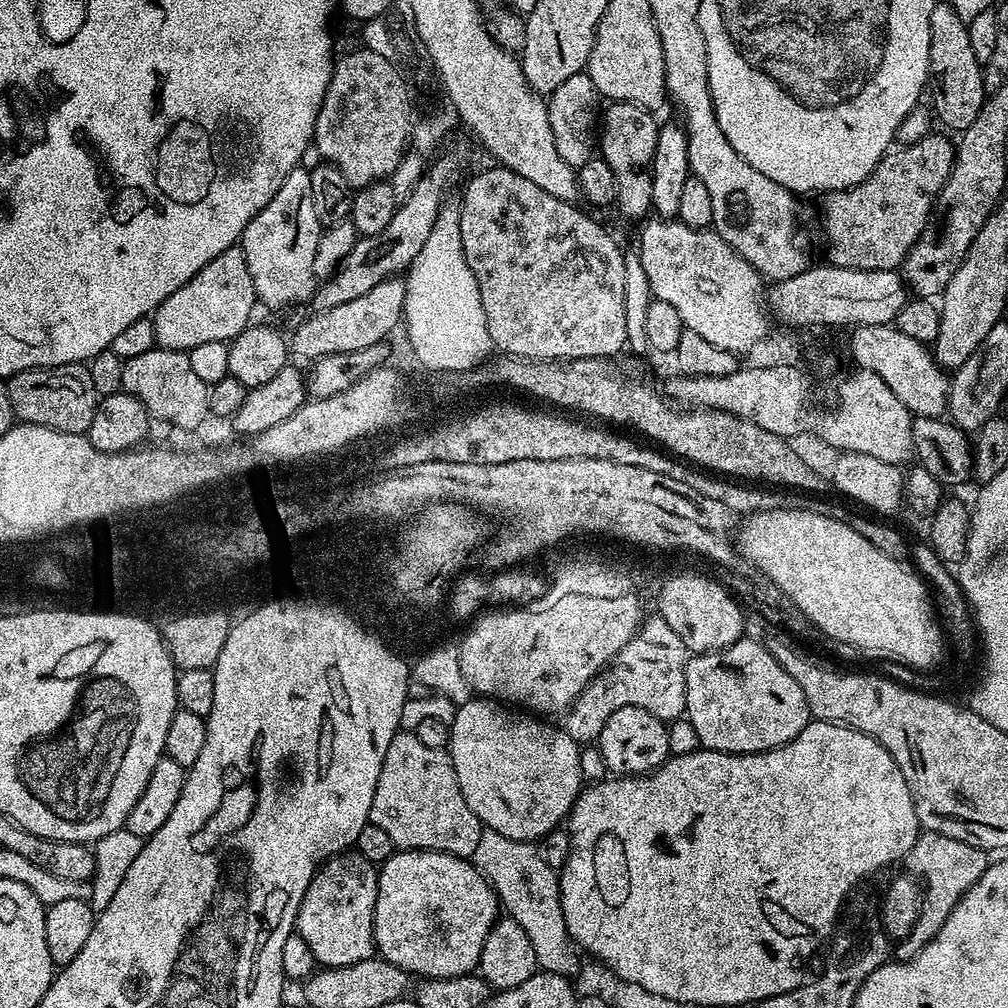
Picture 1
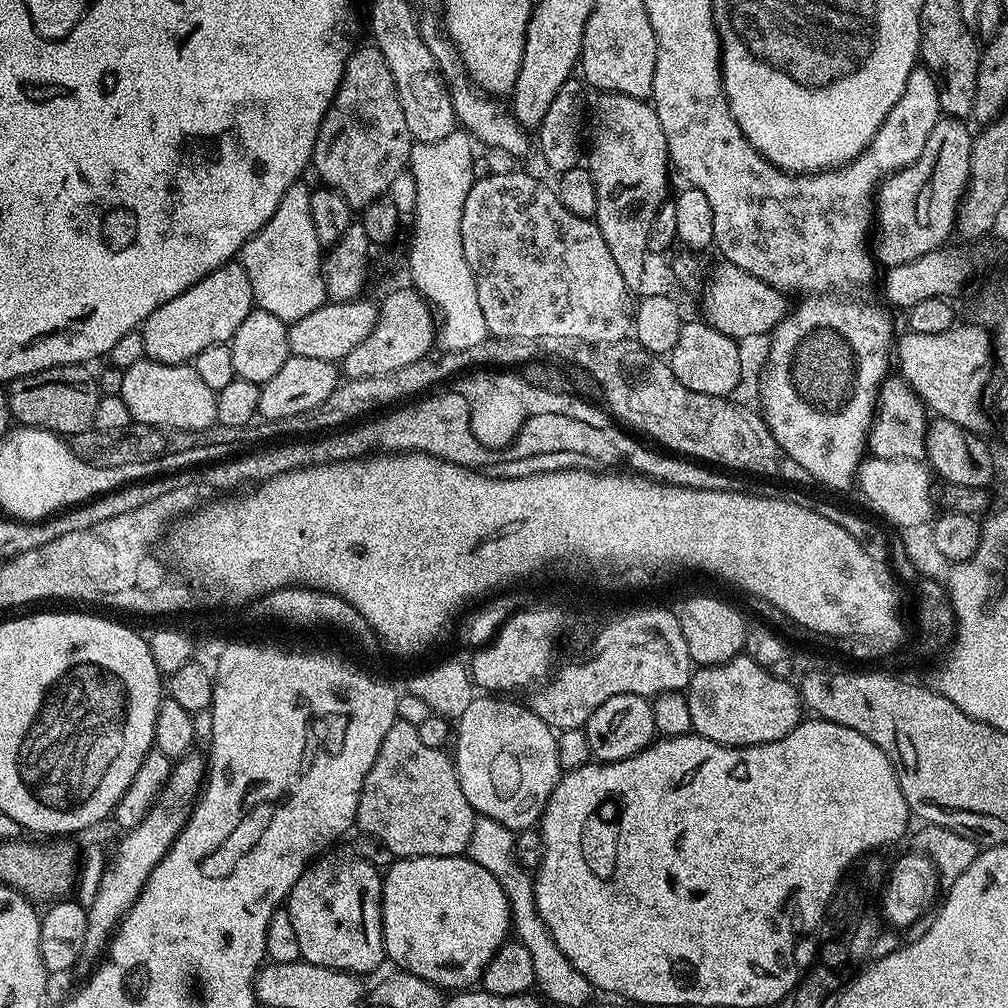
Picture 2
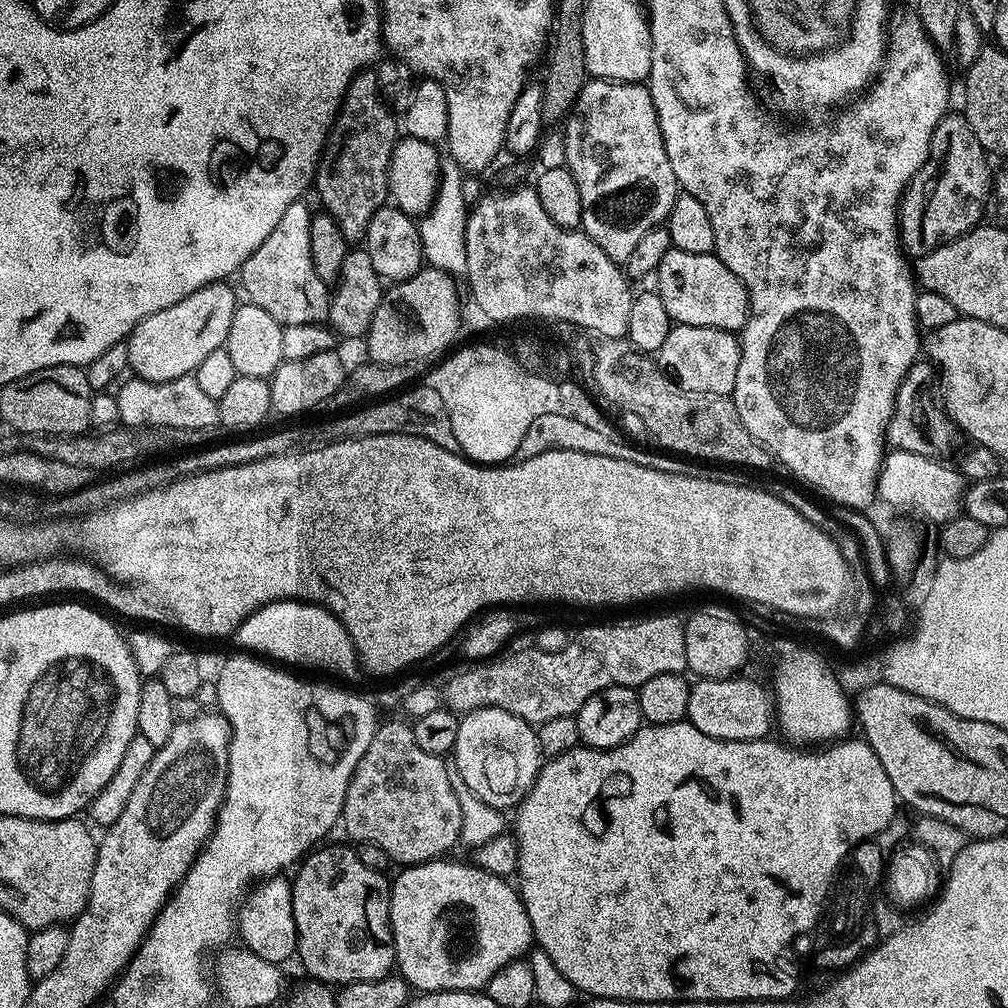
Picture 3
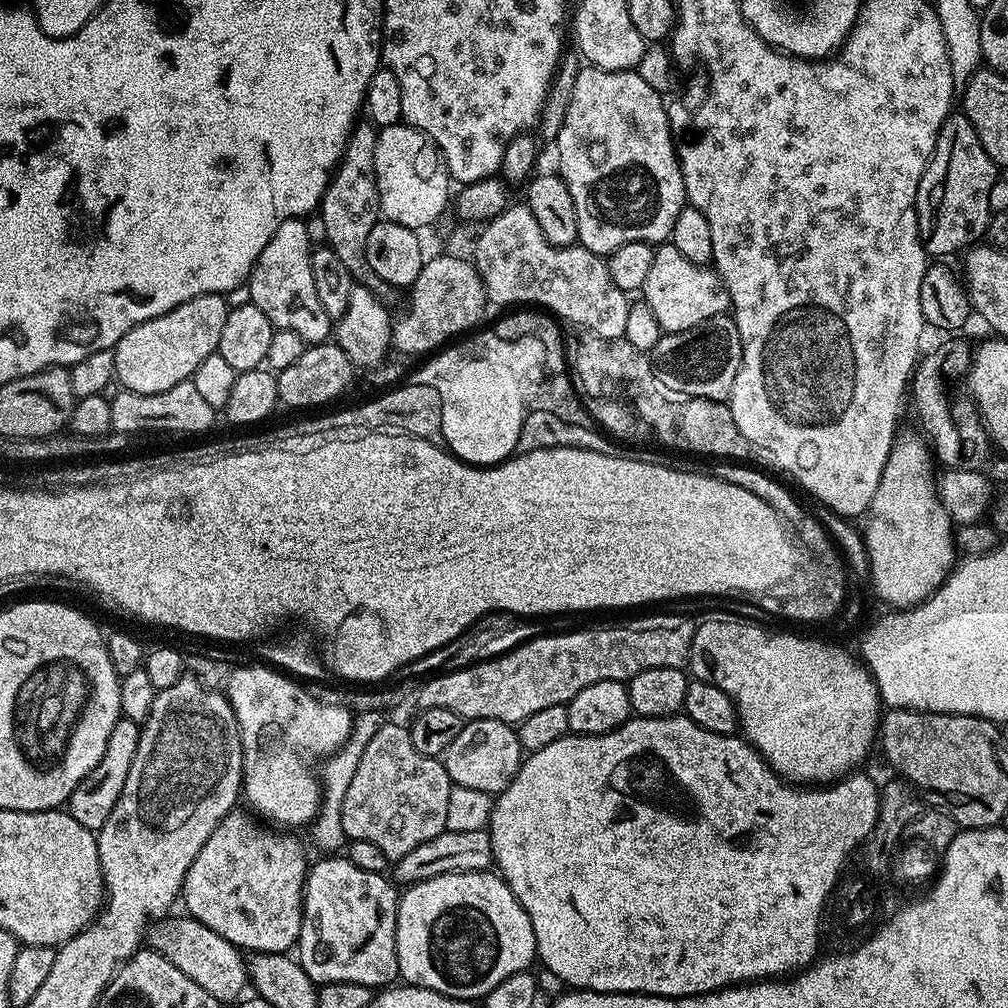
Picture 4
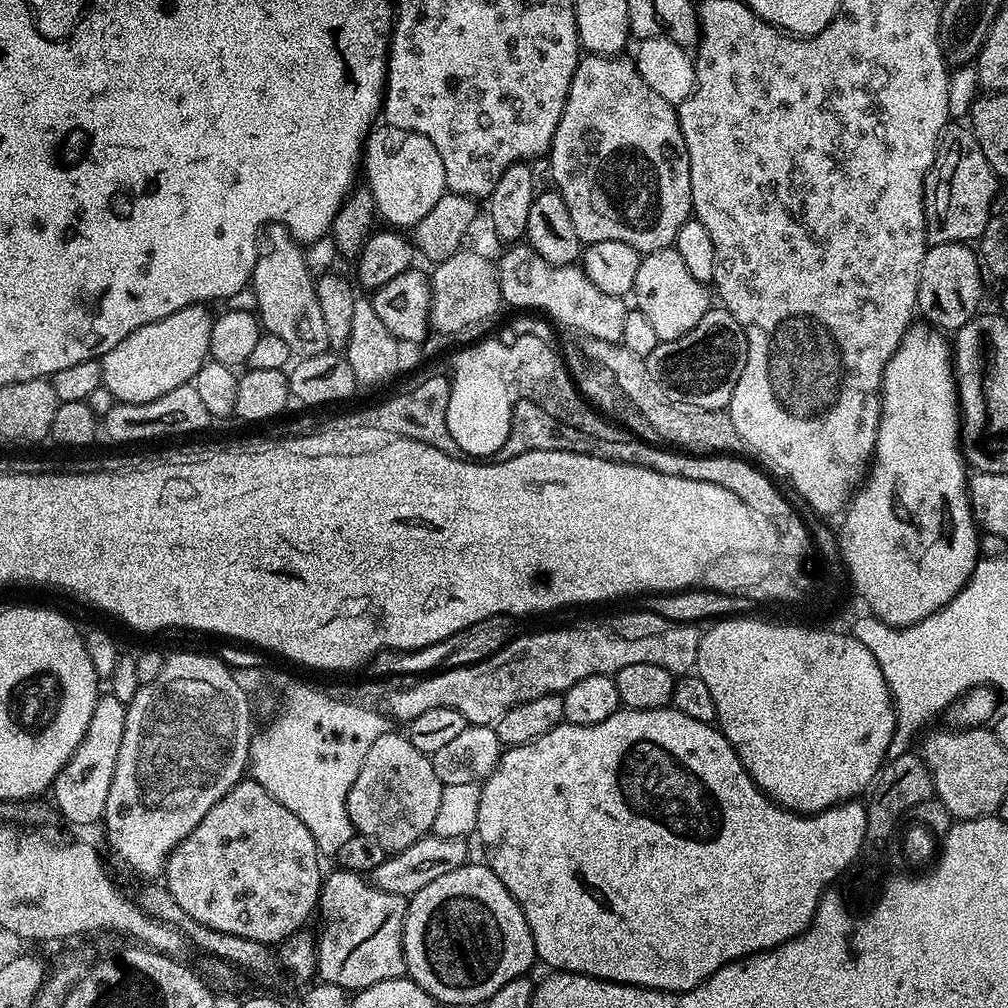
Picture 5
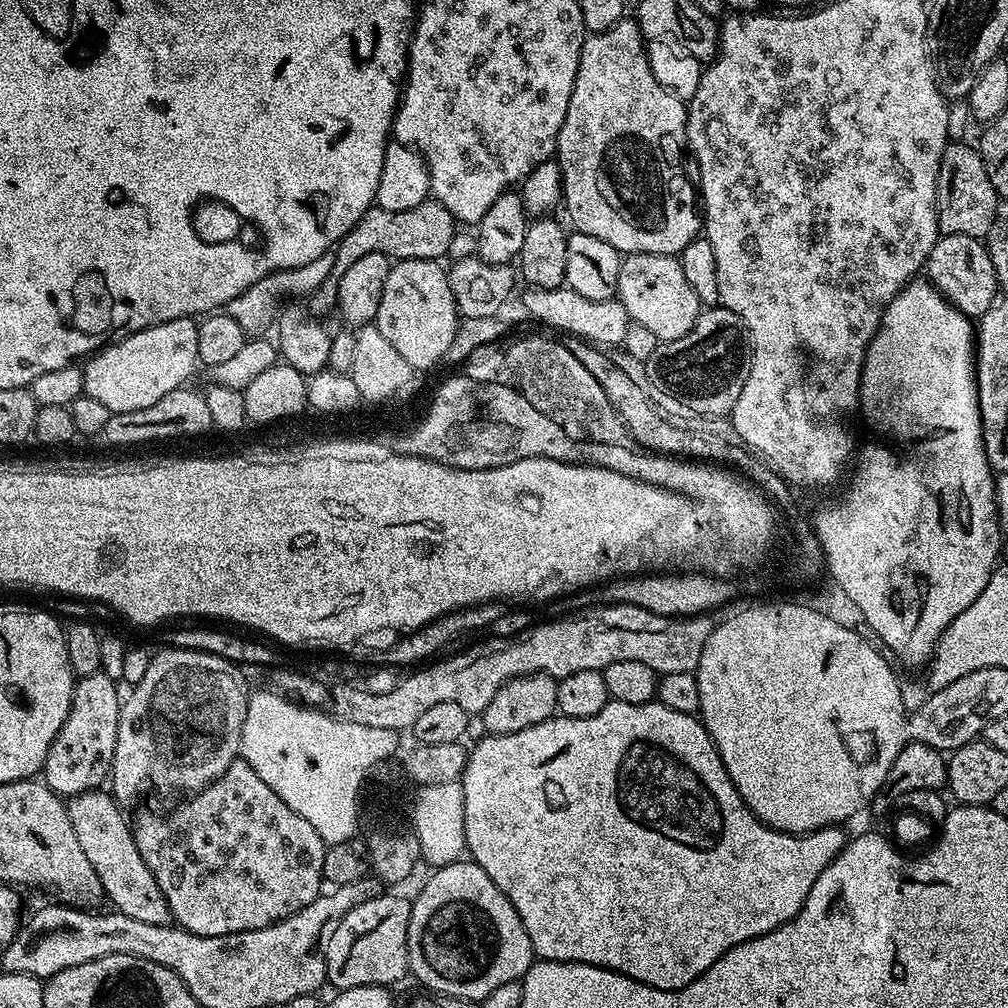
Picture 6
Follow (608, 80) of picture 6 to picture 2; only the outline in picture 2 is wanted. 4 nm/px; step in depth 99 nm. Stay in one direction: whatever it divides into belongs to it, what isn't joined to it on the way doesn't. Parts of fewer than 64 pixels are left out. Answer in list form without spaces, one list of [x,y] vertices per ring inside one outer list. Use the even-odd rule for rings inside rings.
[[[617,92],[601,95],[599,99],[596,117],[593,120],[591,117],[590,120],[592,141],[589,144],[587,141],[586,144],[586,167],[596,191],[594,219],[598,230],[602,230],[602,238],[606,238],[606,246],[610,246],[610,254],[622,274],[622,282],[626,282],[629,290],[636,290],[644,284],[644,263],[650,259],[648,239],[654,214],[658,214],[658,210],[666,203],[667,196],[664,195],[668,192],[668,172],[670,173],[666,134],[662,134],[662,122],[658,122],[656,109],[648,100],[630,98]]]

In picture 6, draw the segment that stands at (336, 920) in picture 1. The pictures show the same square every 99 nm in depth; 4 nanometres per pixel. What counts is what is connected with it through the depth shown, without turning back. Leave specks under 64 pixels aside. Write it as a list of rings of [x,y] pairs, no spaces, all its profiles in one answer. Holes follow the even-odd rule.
[[[382,894],[378,898],[370,898],[370,902],[362,902],[362,906],[354,906],[342,918],[342,922],[338,922],[338,926],[334,930],[334,934],[328,939],[328,948],[324,951],[326,958],[326,970],[328,971],[326,980],[329,985],[333,984],[333,989],[343,990],[345,988],[357,988],[358,986],[370,986],[378,984],[381,986],[393,986],[399,982],[403,976],[409,975],[408,971],[408,927],[410,926],[410,914],[412,913],[412,900],[404,896],[388,896]]]

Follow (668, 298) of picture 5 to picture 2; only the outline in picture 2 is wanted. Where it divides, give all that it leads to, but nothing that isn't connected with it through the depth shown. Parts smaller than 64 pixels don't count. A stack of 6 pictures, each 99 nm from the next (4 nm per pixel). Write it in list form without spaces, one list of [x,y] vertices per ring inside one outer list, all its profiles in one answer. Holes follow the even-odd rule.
[[[720,262],[713,270],[708,285],[706,284],[707,280],[703,285],[703,319],[737,342],[745,342],[744,340],[750,339],[751,336],[767,337],[790,311],[790,300],[785,293],[754,278],[754,274],[746,274],[746,270],[727,262]]]

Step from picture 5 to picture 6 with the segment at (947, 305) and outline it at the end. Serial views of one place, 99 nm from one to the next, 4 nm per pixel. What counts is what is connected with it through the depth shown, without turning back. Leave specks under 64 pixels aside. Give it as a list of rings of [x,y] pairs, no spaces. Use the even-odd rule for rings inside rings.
[[[941,235],[928,255],[926,276],[969,318],[980,317],[983,312],[990,310],[998,299],[994,262],[990,262],[985,241],[974,236]]]

